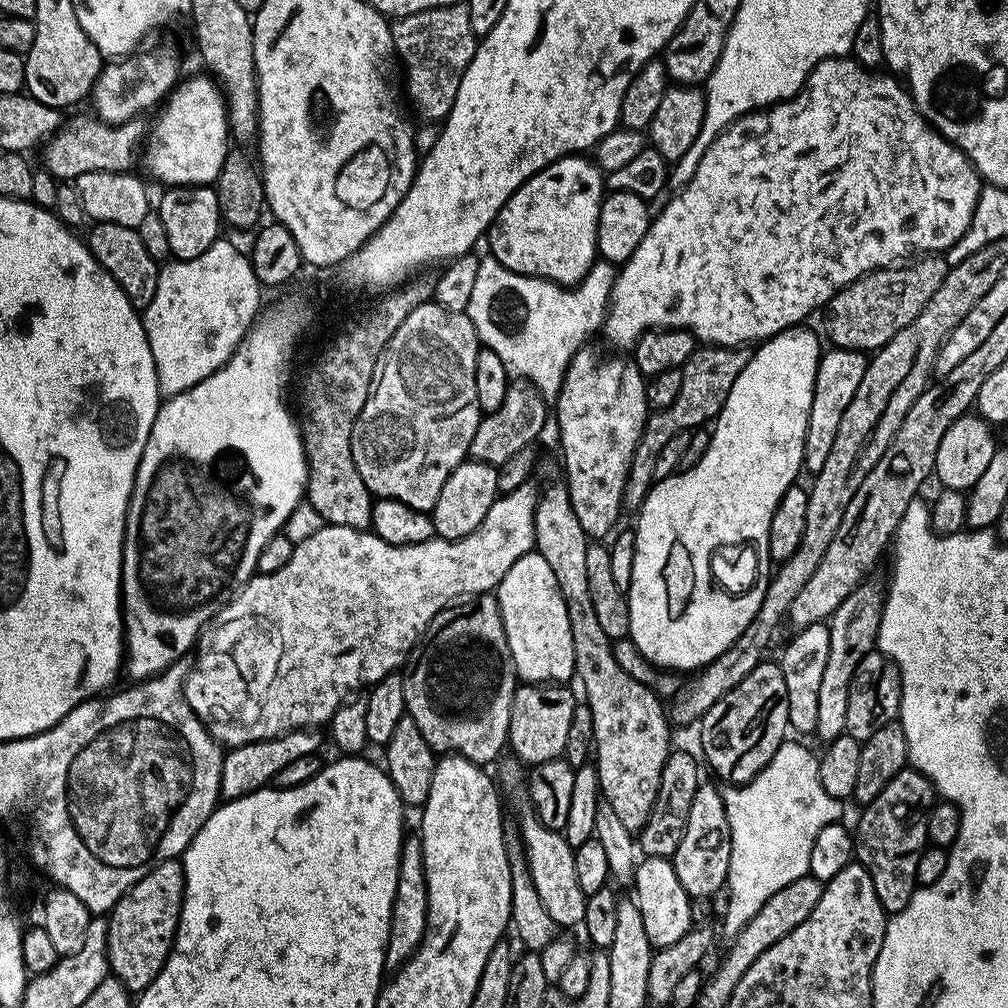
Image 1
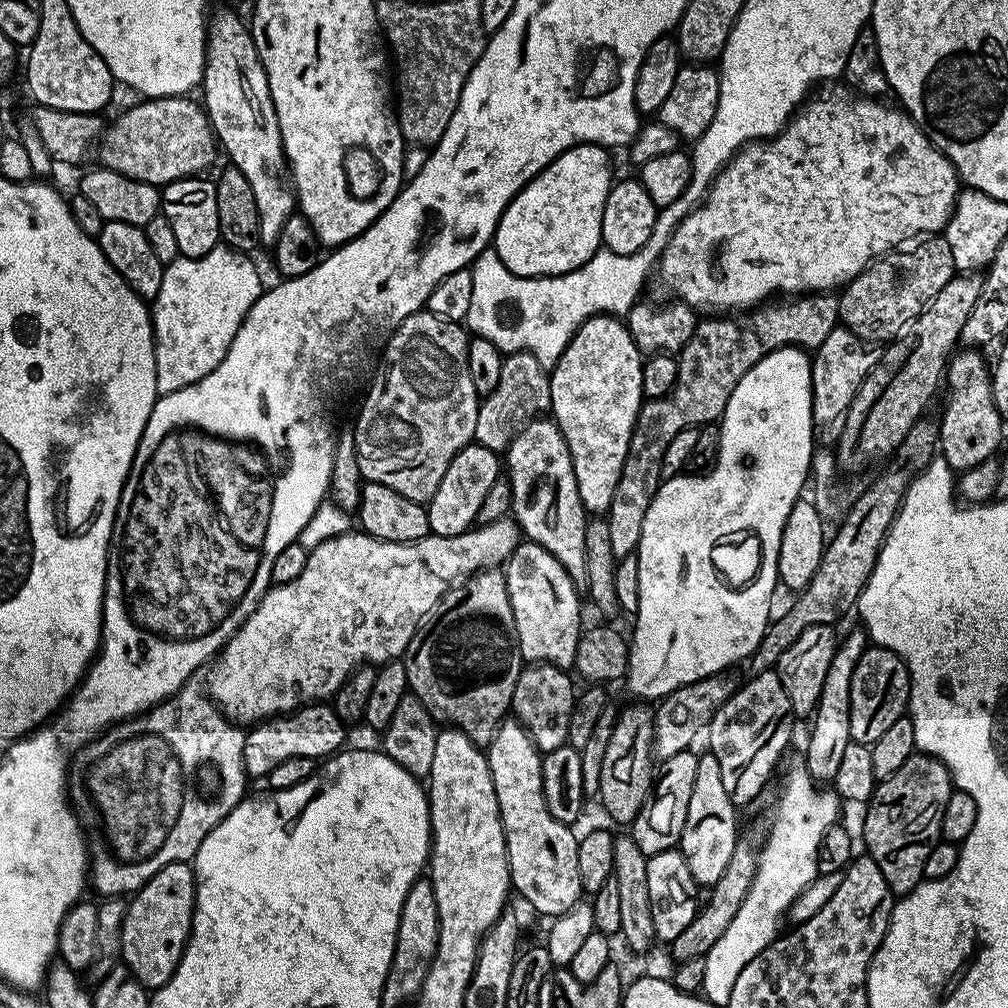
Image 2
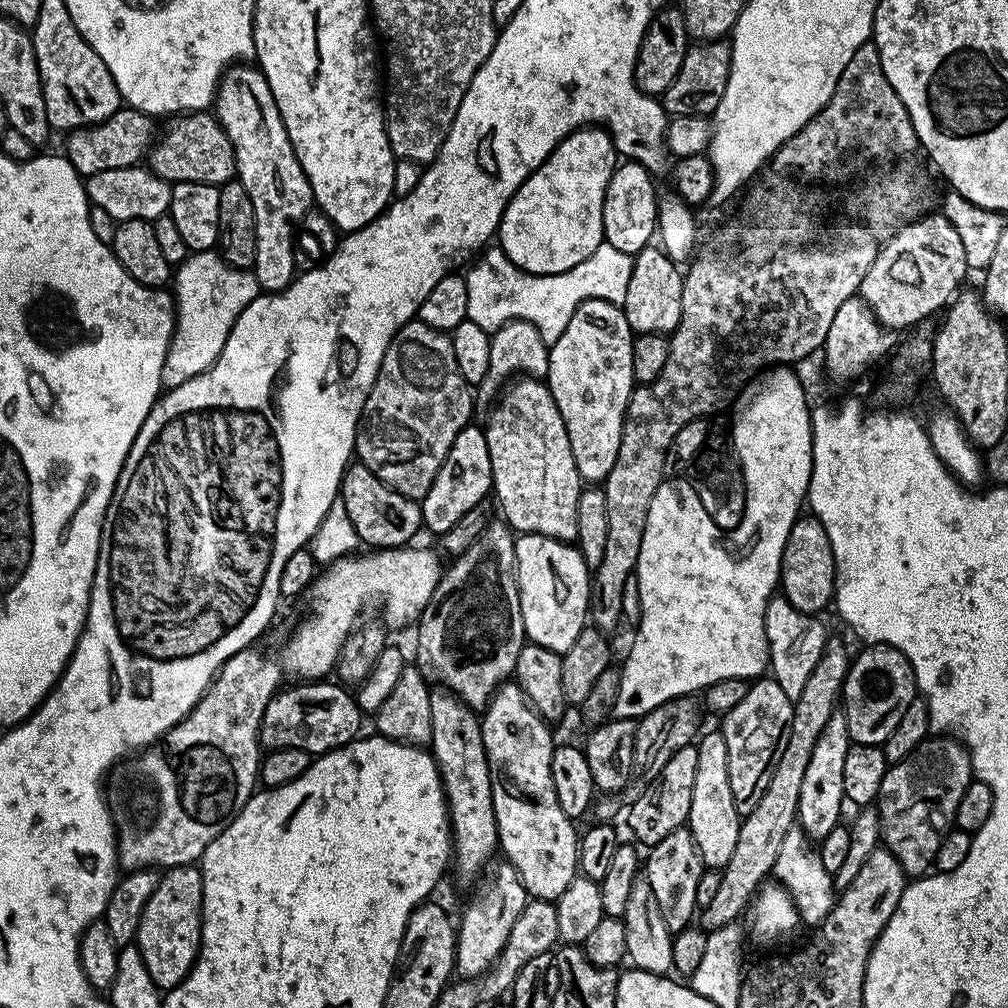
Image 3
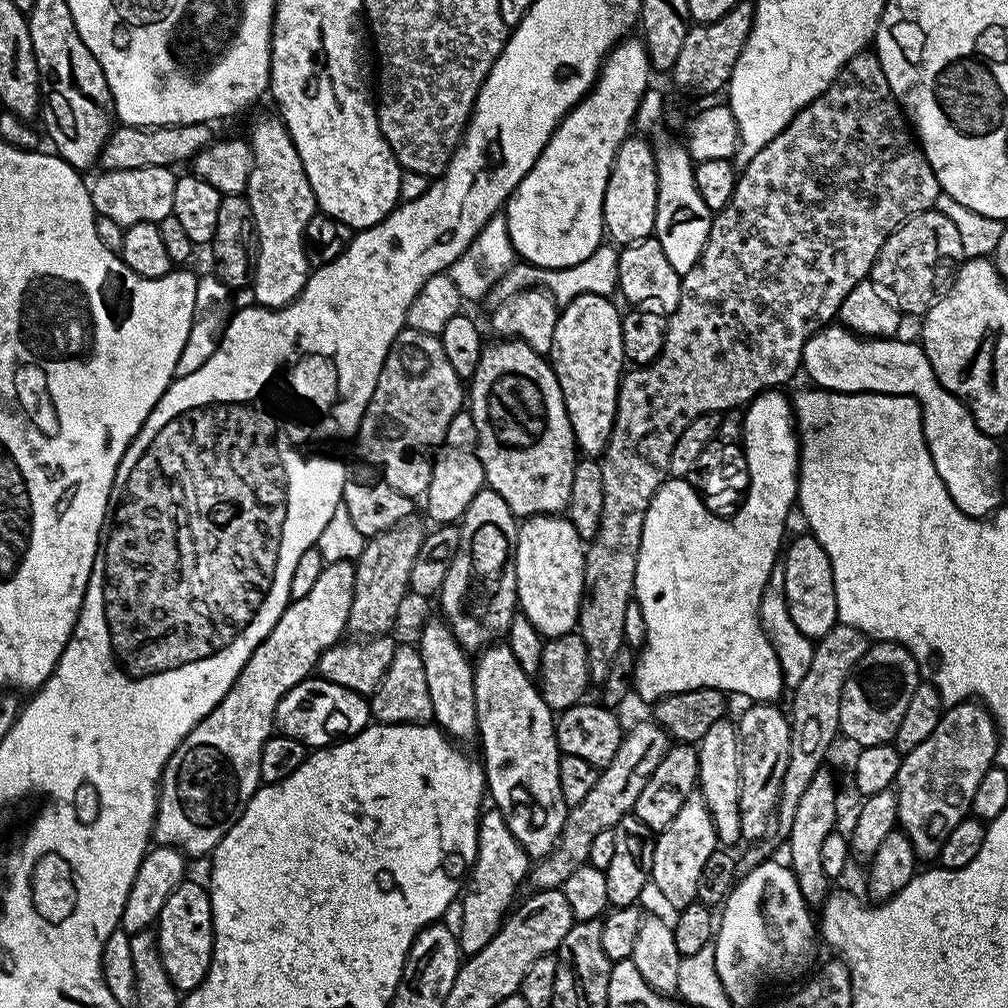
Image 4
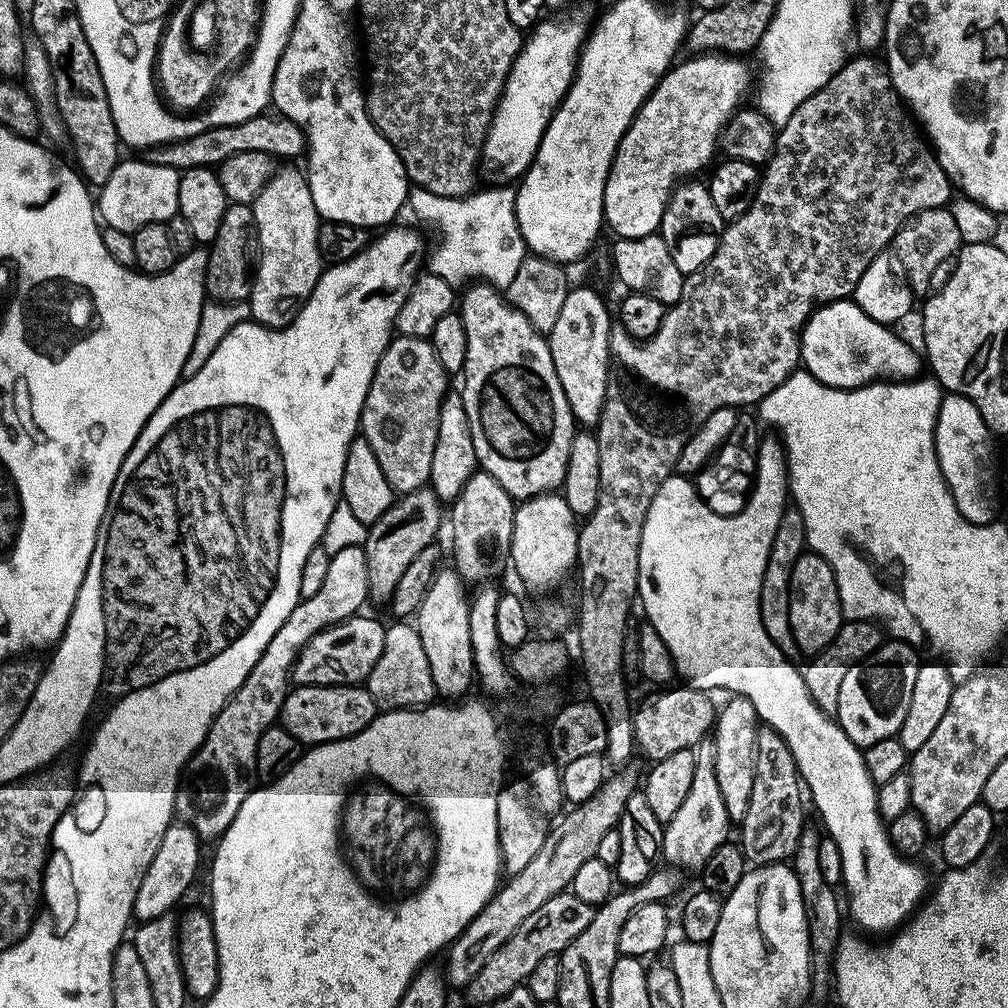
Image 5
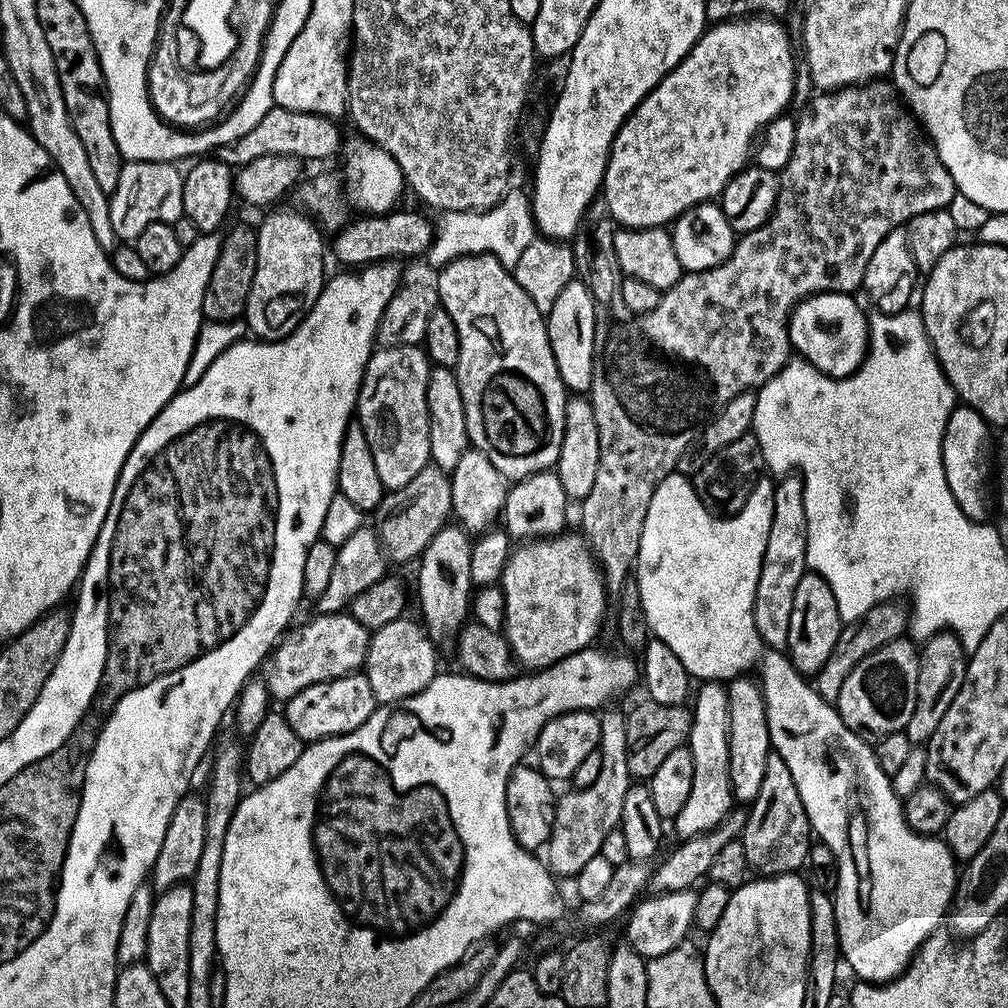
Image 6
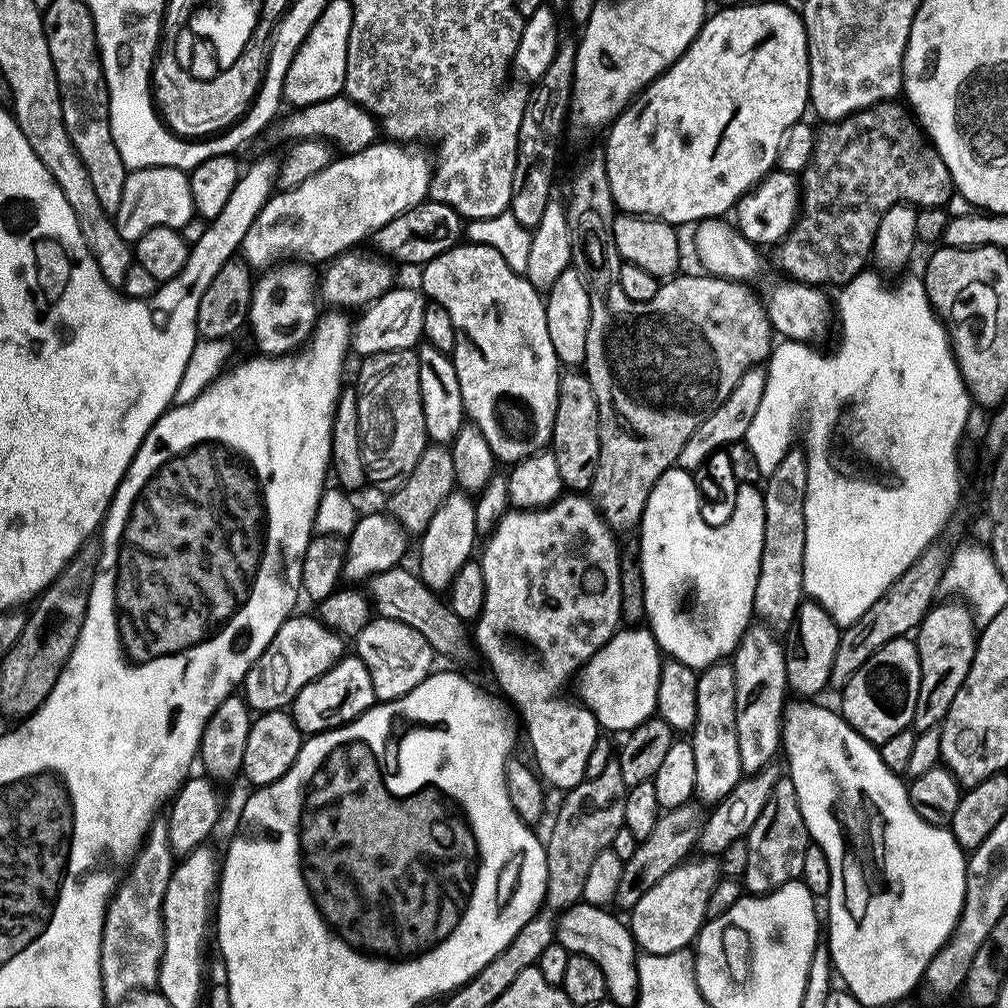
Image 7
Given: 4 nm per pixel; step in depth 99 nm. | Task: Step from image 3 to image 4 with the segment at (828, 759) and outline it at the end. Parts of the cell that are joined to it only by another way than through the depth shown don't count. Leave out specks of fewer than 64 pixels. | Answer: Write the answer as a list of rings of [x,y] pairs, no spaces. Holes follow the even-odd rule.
[[[825,766],[814,774],[810,787],[802,793],[798,810],[794,814],[794,826],[786,838],[788,844],[787,863],[798,882],[802,898],[810,906],[823,905],[830,891],[830,878],[822,870],[822,845],[826,843],[826,834],[837,831],[836,824],[836,780],[832,777],[831,767]]]

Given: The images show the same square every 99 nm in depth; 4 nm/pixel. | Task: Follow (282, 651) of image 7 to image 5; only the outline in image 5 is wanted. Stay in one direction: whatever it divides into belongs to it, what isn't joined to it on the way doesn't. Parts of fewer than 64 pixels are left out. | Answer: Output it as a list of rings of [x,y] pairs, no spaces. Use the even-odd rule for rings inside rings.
[[[357,614],[348,620],[323,628],[296,655],[291,679],[297,685],[305,684],[358,684],[368,679],[374,662],[382,654],[382,642],[386,642],[385,625],[372,616]]]

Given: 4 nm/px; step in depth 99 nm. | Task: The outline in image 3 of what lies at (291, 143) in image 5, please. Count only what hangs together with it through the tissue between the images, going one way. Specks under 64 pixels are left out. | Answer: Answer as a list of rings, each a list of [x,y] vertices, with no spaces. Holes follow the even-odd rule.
[[[122,106],[110,118],[101,124],[89,124],[86,128],[69,131],[66,155],[74,170],[81,177],[87,178],[94,174],[102,174],[102,170],[122,170],[137,167],[151,152],[158,139],[157,121],[139,112],[137,108]]]

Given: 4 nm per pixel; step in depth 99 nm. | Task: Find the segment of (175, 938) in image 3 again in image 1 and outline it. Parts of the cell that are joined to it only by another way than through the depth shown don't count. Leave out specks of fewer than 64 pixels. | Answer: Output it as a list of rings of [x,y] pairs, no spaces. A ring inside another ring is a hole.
[[[179,859],[167,860],[150,870],[107,913],[108,967],[128,987],[129,993],[145,992],[158,978],[172,949],[184,901],[184,866]]]

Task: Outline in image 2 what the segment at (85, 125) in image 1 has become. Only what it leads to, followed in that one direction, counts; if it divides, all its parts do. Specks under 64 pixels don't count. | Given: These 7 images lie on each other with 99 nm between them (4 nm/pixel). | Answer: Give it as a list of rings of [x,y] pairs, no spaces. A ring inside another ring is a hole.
[[[191,95],[187,96],[154,96],[151,98],[141,99],[139,102],[141,104],[136,104],[133,108],[128,108],[116,121],[109,123],[104,129],[104,134],[102,139],[98,144],[98,156],[100,152],[99,163],[110,169],[112,172],[117,172],[122,174],[126,178],[134,178],[138,182],[146,182],[147,184],[154,184],[157,186],[163,186],[174,182],[175,180],[187,180],[189,176],[200,176],[212,163],[216,160],[216,152],[218,156],[218,141],[216,139],[216,133],[212,131],[212,124],[208,120],[208,114],[204,110],[203,103],[197,102],[196,104],[192,101],[193,97]]]

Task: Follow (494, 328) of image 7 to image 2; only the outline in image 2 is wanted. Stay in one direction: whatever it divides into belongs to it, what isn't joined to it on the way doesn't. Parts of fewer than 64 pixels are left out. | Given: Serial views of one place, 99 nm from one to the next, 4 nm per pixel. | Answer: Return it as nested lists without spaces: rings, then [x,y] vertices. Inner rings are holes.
[[[533,418],[520,429],[512,439],[512,444],[506,453],[506,475],[512,487],[512,511],[521,533],[531,543],[542,546],[562,562],[566,574],[574,582],[577,590],[588,587],[586,578],[586,526],[590,519],[584,511],[582,498],[578,494],[578,482],[574,478],[574,466],[570,458],[570,450],[566,446],[566,438],[562,438],[560,428],[551,418]]]

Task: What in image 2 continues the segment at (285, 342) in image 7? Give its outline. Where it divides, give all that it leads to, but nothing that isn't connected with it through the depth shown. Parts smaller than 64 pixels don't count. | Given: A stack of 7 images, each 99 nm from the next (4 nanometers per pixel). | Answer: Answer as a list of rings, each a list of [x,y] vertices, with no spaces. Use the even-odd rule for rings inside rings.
[[[230,9],[221,12],[213,11],[208,26],[208,45],[206,46],[206,62],[202,81],[202,103],[212,131],[216,133],[219,147],[229,156],[231,167],[242,170],[246,174],[246,182],[250,182],[250,190],[254,190],[254,203],[258,205],[260,215],[260,242],[264,246],[275,245],[278,234],[286,222],[297,211],[296,190],[290,179],[288,160],[284,157],[282,146],[282,130],[278,130],[278,114],[274,110],[274,102],[270,94],[270,82],[266,78],[266,70],[258,58],[256,43],[252,37],[252,29],[247,23],[240,21],[240,16]]]

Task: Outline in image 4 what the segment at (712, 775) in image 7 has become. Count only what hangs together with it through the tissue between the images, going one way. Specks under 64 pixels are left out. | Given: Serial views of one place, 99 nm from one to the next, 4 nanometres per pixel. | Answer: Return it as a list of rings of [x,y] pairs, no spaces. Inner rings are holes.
[[[694,791],[690,798],[686,798],[682,810],[678,810],[674,822],[670,822],[670,826],[666,826],[666,830],[659,833],[654,840],[651,883],[654,888],[656,884],[661,898],[673,910],[697,903],[698,882],[703,874],[703,866],[717,848],[718,841],[710,810],[699,791]]]

